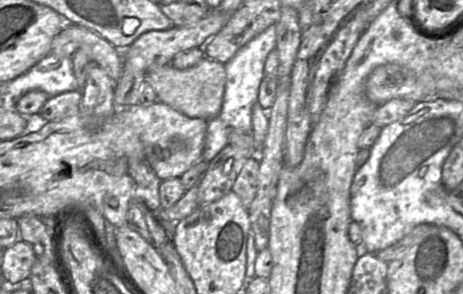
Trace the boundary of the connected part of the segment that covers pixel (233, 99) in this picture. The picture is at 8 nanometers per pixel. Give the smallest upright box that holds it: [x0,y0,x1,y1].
[202,24,276,162]

